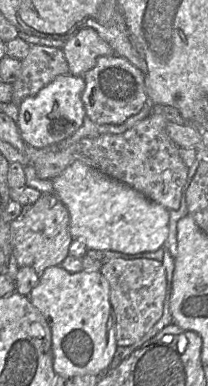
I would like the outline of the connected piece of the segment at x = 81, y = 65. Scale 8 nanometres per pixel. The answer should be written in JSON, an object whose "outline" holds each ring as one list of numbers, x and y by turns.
{"outline":[[84,28,69,39,62,48,69,66,69,74,82,76,99,57,114,54,112,47,92,28]]}

